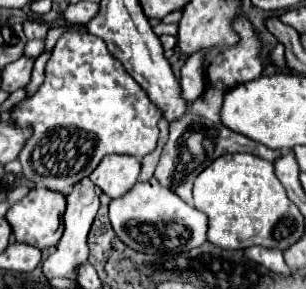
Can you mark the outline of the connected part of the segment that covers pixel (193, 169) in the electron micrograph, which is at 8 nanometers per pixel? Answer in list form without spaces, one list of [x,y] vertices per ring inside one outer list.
[[[187,112],[183,118],[175,120],[171,126],[169,126],[169,140],[163,148],[163,154],[161,154],[161,160],[157,164],[157,170],[155,170],[155,178],[167,186],[169,190],[173,190],[183,202],[187,204],[193,204],[193,196],[191,196],[191,188],[193,188],[193,182],[197,178],[197,174],[201,174],[211,162],[215,162],[219,156],[223,156],[225,152],[249,152],[253,156],[259,156],[263,160],[269,160],[269,162],[275,162],[277,158],[283,156],[281,150],[271,150],[243,134],[237,134],[229,128],[225,128],[223,124],[215,124],[207,118],[201,118],[201,116],[195,116],[191,112]]]

